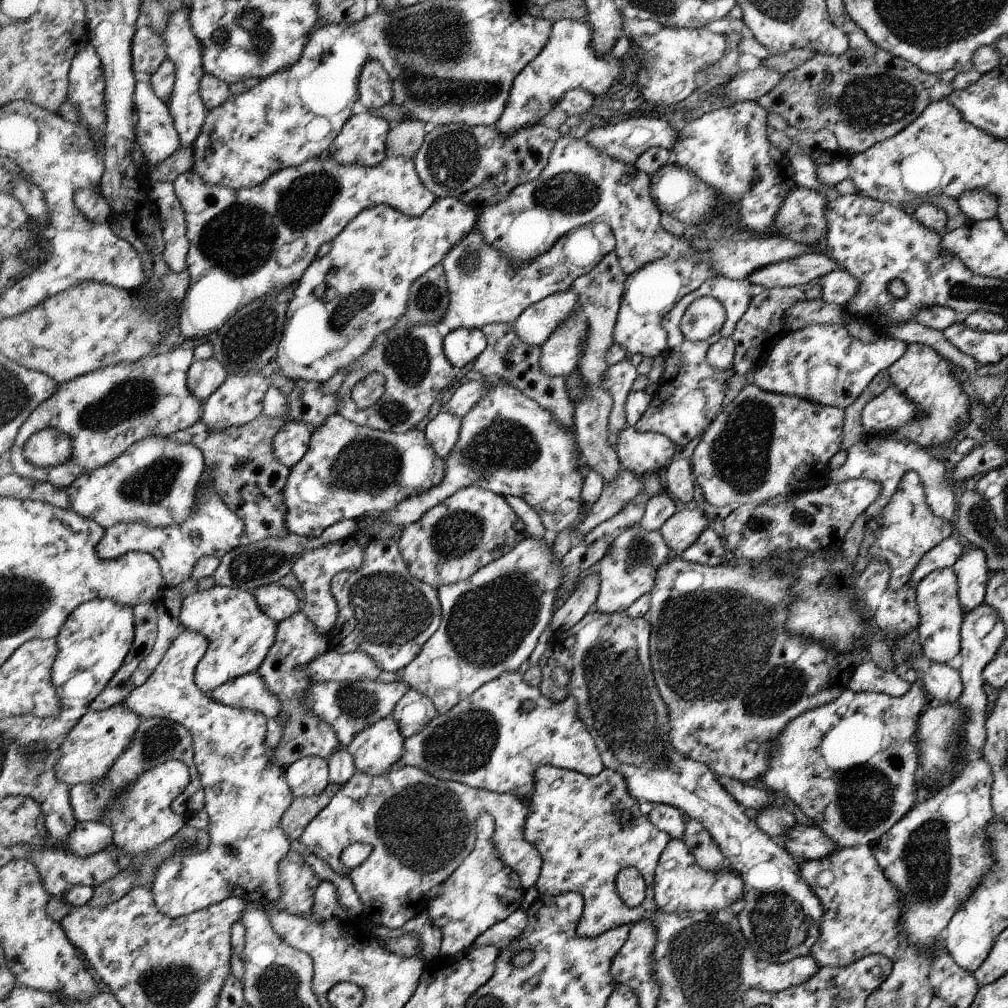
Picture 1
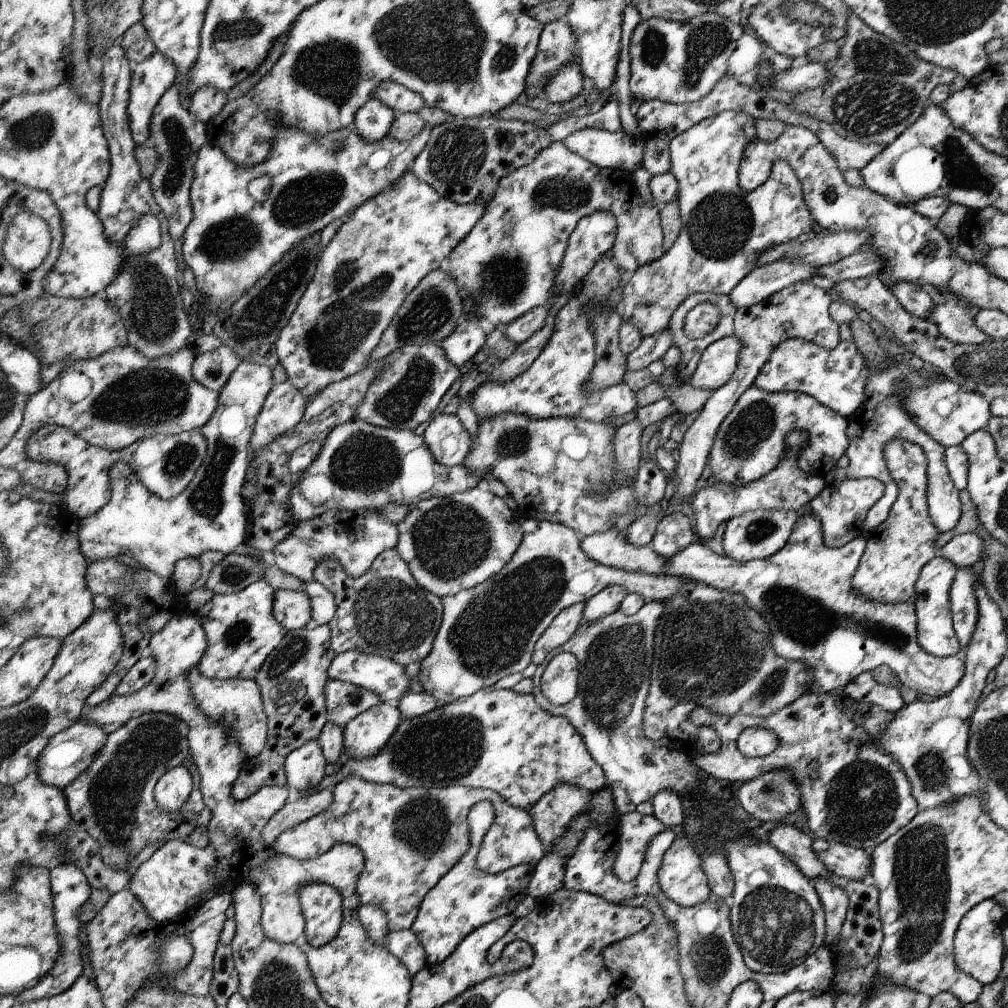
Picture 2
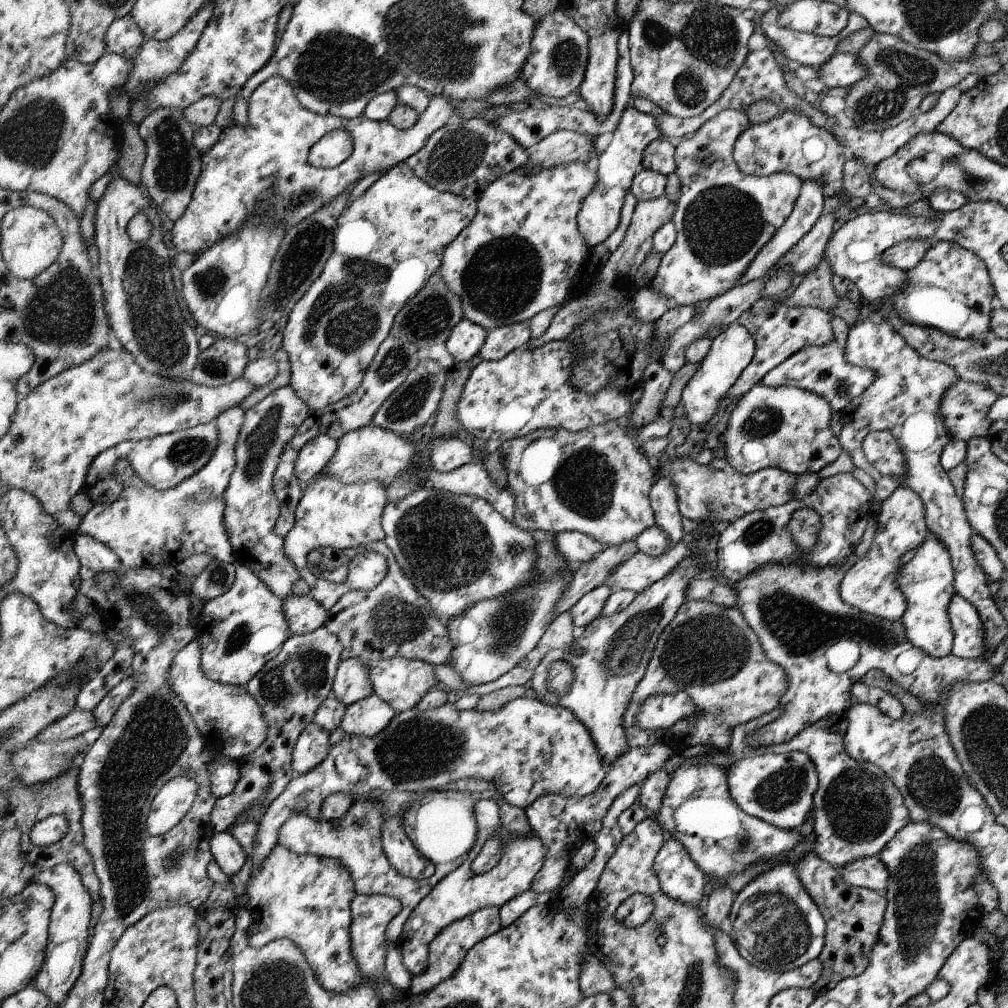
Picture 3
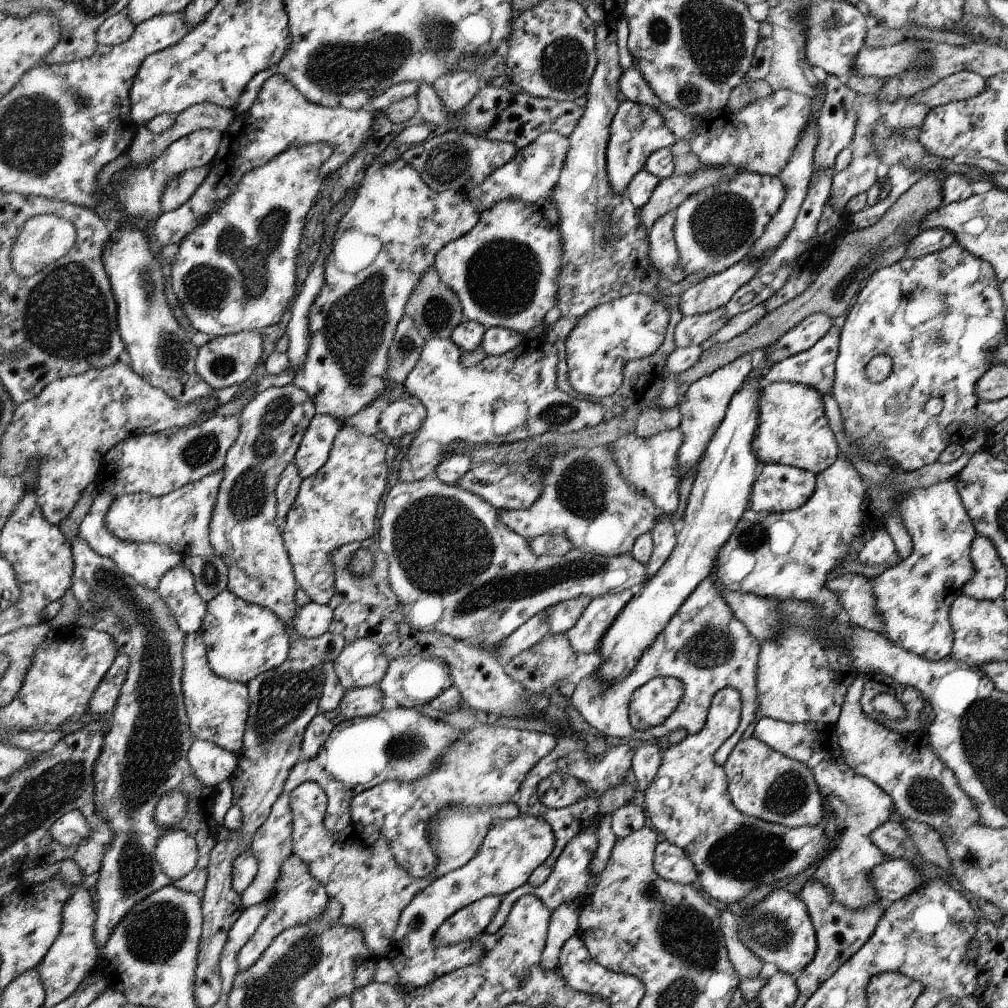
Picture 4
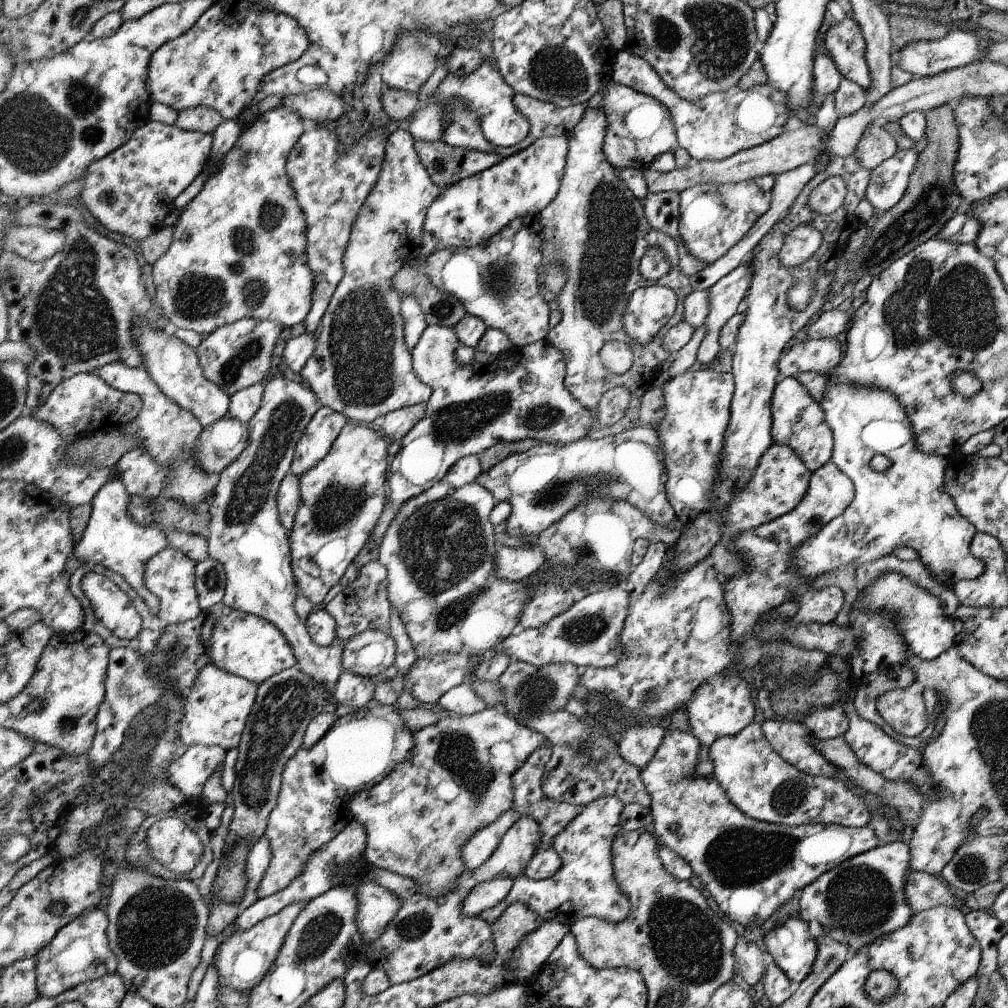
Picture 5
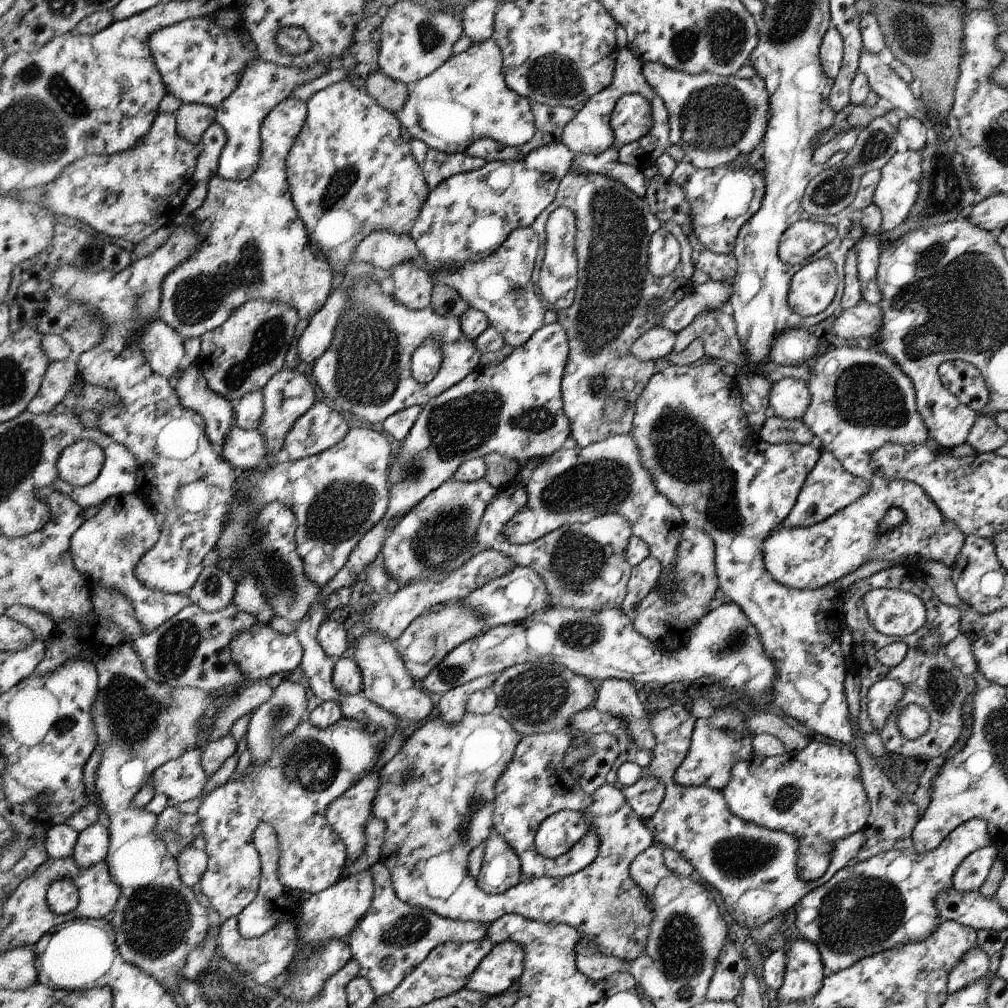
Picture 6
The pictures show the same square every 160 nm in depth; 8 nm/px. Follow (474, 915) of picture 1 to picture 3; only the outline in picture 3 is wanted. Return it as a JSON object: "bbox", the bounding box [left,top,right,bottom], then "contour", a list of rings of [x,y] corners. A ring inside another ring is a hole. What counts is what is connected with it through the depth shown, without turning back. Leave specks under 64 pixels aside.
{"bbox":[396,799,546,975],"contour":[[[480,799],[474,813],[478,826],[478,838],[475,846],[468,853],[466,860],[456,870],[447,874],[431,891],[415,906],[410,918],[405,922],[402,934],[396,945],[400,947],[403,963],[407,971],[422,975],[430,965],[430,946],[435,936],[448,925],[462,920],[484,907],[503,907],[509,900],[531,888],[535,876],[542,870],[546,858],[546,845],[533,830],[526,837],[511,837],[503,845],[500,862],[488,872],[476,873],[471,867],[476,855],[482,850],[488,839],[503,836],[503,824],[500,806],[492,799]]]}

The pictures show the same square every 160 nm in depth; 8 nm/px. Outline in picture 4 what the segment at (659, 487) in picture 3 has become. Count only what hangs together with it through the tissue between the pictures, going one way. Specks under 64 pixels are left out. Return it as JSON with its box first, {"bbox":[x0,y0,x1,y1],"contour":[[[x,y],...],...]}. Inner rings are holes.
{"bbox":[647,514,678,578],"contour":[[[664,514],[663,519],[656,522],[651,532],[654,537],[654,554],[647,562],[648,578],[660,570],[664,562],[669,559],[677,543],[678,522],[672,522],[667,516],[670,515]]]}

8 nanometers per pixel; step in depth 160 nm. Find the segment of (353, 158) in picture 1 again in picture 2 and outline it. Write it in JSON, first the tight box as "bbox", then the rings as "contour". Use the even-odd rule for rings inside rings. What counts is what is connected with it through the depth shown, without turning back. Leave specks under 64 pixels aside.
{"bbox":[352,98,394,141],"contour":[[[371,98],[355,115],[355,122],[352,124],[359,135],[368,141],[381,141],[391,130],[394,120],[394,110],[382,101]]]}

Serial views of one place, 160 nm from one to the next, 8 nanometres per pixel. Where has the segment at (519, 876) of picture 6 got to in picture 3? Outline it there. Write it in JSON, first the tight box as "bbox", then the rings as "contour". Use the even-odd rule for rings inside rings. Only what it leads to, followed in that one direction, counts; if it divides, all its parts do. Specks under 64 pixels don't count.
{"bbox":[408,907,503,995],"contour":[[[484,907],[471,915],[465,916],[462,920],[448,925],[440,931],[435,939],[432,940],[430,946],[430,965],[427,971],[422,975],[416,975],[411,980],[408,990],[413,995],[423,995],[433,988],[439,986],[445,980],[451,979],[456,971],[463,966],[463,960],[468,951],[479,943],[481,940],[487,939],[489,936],[495,935],[503,926],[499,915],[498,907]]]}

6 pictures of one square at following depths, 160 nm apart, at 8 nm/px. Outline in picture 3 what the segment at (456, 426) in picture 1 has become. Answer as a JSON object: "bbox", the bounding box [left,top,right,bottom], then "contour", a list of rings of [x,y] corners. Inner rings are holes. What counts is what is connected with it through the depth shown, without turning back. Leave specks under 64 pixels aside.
{"bbox":[430,437,473,473],"contour":[[[437,437],[431,442],[430,464],[438,472],[447,473],[473,460],[473,450],[460,438]]]}

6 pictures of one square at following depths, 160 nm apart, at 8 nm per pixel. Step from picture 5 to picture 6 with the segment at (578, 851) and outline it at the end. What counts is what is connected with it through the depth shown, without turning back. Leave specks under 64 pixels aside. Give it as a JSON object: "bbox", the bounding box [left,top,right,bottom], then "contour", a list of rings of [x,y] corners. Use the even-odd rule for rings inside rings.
{"bbox":[372,712,655,959],"contour":[[[466,712],[465,717],[459,720],[459,723],[447,723],[442,717],[437,716],[435,719],[426,721],[424,725],[419,727],[405,740],[403,746],[399,752],[380,770],[378,774],[382,778],[382,788],[374,800],[374,806],[372,806],[372,816],[379,818],[385,822],[384,840],[380,851],[380,860],[387,865],[391,871],[391,879],[394,881],[395,892],[399,895],[399,898],[411,905],[416,905],[421,909],[428,909],[432,912],[439,913],[440,916],[448,917],[454,920],[472,921],[494,923],[503,915],[509,915],[516,913],[517,915],[526,917],[531,921],[542,921],[544,923],[554,923],[576,927],[579,932],[589,936],[589,941],[594,941],[597,946],[597,951],[602,951],[604,955],[617,956],[622,959],[636,959],[646,951],[648,944],[648,936],[650,936],[650,926],[654,922],[654,906],[650,902],[647,894],[634,882],[630,874],[630,864],[633,858],[640,855],[643,851],[646,851],[648,847],[655,844],[654,832],[644,824],[644,820],[636,814],[628,802],[626,794],[622,792],[615,785],[604,783],[596,792],[591,796],[592,804],[586,810],[560,810],[560,812],[554,812],[552,816],[548,816],[546,820],[543,820],[538,826],[538,830],[534,835],[534,847],[536,852],[545,858],[553,859],[560,855],[566,854],[570,849],[574,848],[584,836],[587,836],[590,832],[594,832],[599,837],[599,853],[596,855],[594,862],[590,863],[582,871],[576,874],[558,878],[558,877],[540,877],[535,879],[523,878],[515,887],[510,887],[506,892],[493,895],[492,893],[485,893],[477,884],[477,880],[472,876],[472,869],[470,868],[471,854],[475,848],[478,848],[481,844],[489,838],[494,831],[494,816],[495,816],[495,798],[497,792],[497,784],[499,778],[504,774],[506,766],[510,764],[513,755],[515,754],[516,747],[519,746],[520,741],[524,738],[523,734],[520,734],[514,727],[514,725],[506,720],[503,716],[500,716],[498,712],[492,712],[485,715],[473,715]]]}

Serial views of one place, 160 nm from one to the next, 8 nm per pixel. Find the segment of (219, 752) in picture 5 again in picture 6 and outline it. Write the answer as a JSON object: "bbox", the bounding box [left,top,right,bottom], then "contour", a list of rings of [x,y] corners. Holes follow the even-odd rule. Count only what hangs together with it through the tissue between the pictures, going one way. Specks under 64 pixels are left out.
{"bbox":[151,747,210,804],"contour":[[[196,747],[160,767],[151,778],[157,794],[169,796],[180,804],[200,798],[210,778],[203,765],[204,755],[205,748]]]}

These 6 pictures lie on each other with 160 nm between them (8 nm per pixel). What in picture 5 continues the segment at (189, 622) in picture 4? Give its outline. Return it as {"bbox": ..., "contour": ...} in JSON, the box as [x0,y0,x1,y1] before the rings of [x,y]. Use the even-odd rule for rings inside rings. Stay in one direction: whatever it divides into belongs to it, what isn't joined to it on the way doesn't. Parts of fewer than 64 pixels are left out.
{"bbox":[147,546,206,625],"contour":[[[169,546],[158,556],[155,556],[147,568],[147,585],[162,601],[161,618],[168,625],[179,625],[200,618],[206,610],[200,602],[200,593],[197,588],[197,568],[199,563],[180,552],[177,548]]]}

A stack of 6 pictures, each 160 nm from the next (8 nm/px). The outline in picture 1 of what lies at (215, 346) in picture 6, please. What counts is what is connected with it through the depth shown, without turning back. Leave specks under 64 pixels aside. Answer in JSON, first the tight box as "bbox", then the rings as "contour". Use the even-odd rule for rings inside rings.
{"bbox":[189,358,228,404],"contour":[[[215,358],[196,360],[189,372],[191,391],[206,404],[214,392],[228,379],[228,372]]]}

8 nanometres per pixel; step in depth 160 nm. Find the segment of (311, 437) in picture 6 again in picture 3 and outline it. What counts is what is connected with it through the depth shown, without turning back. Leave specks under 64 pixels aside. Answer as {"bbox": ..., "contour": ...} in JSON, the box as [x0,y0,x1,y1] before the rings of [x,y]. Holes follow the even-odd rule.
{"bbox":[294,435,337,489],"contour":[[[326,435],[310,439],[298,453],[294,472],[305,489],[310,480],[324,470],[337,450],[337,440]]]}

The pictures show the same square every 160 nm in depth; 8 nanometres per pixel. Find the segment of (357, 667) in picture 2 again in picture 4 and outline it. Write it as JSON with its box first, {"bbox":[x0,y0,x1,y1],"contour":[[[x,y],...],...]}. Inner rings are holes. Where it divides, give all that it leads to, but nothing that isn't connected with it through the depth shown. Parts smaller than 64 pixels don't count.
{"bbox":[379,655,452,709],"contour":[[[406,655],[390,661],[390,666],[387,668],[379,687],[384,697],[394,698],[400,707],[412,709],[428,704],[452,684],[451,668],[445,660],[434,655],[426,658],[418,655]]]}

